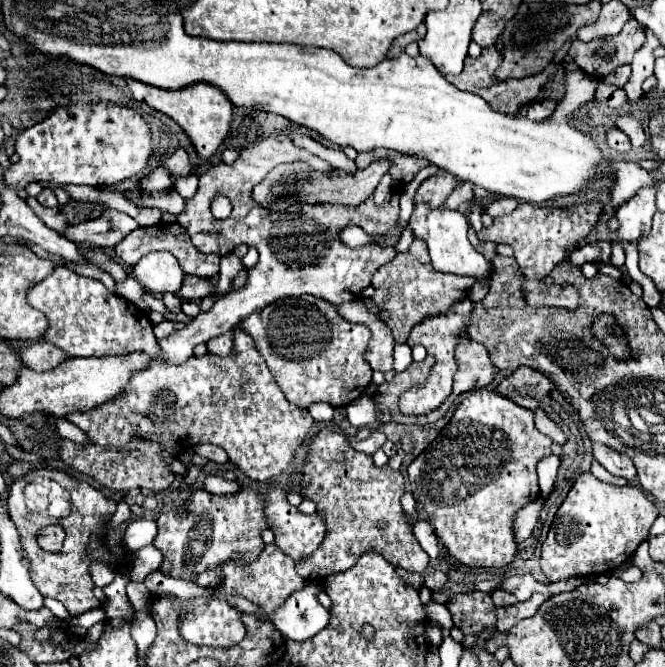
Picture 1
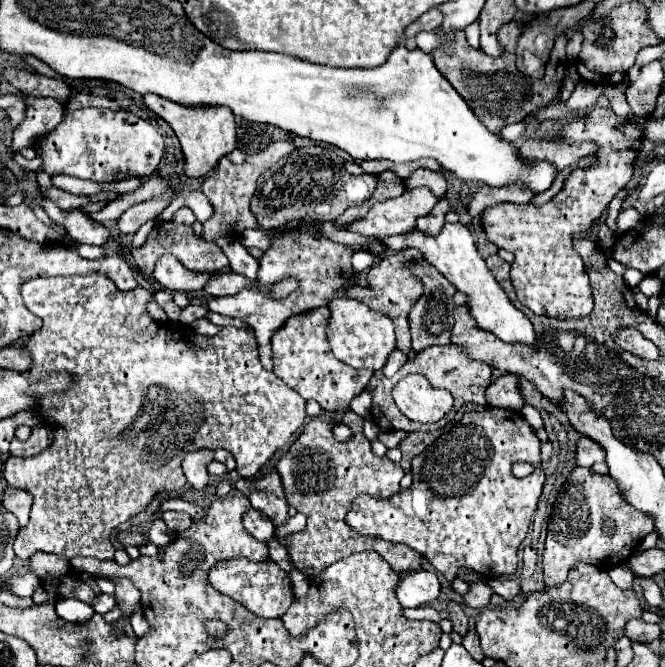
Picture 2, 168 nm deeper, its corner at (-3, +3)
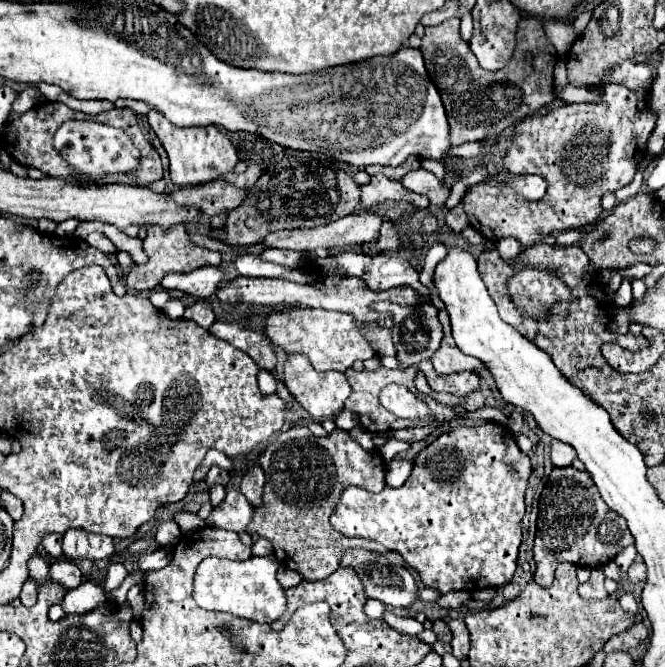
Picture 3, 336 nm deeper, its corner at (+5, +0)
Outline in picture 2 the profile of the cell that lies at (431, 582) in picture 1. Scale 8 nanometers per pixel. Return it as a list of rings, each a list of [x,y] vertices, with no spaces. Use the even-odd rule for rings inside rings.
[[[426,570],[410,572],[410,574],[398,578],[394,592],[396,592],[398,602],[404,608],[418,608],[418,606],[424,606],[438,598],[440,580],[434,572],[426,572]]]

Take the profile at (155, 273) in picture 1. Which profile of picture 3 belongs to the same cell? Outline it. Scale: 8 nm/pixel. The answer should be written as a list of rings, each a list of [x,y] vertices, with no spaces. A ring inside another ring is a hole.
[[[200,267],[200,269],[190,271],[190,273],[168,273],[162,277],[160,287],[166,291],[178,289],[178,291],[184,291],[188,295],[208,299],[210,295],[214,295],[216,287],[220,285],[220,279],[222,279],[220,269]]]

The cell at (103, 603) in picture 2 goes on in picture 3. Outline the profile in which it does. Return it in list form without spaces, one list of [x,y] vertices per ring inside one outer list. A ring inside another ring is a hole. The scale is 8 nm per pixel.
[[[86,581],[80,587],[70,589],[66,593],[66,597],[62,599],[62,605],[64,605],[66,613],[88,613],[88,611],[104,605],[104,601],[106,601],[104,589]]]

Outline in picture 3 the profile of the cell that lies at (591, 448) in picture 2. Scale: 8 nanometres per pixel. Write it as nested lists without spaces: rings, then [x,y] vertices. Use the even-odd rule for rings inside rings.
[[[552,441],[552,463],[554,467],[570,467],[572,461],[578,457],[576,451],[568,445],[568,443],[562,443],[562,441]]]

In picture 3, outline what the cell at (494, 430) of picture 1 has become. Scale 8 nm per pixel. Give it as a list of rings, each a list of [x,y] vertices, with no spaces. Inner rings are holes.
[[[486,421],[476,427],[458,425],[452,431],[442,433],[416,455],[414,469],[402,487],[384,487],[380,493],[368,493],[358,487],[344,489],[330,523],[346,537],[372,539],[390,551],[398,551],[404,561],[418,571],[422,583],[438,589],[442,595],[454,589],[476,591],[484,587],[500,587],[506,585],[516,571],[522,541],[520,521],[526,511],[524,493],[530,473],[530,457],[520,451],[514,435],[500,423]]]

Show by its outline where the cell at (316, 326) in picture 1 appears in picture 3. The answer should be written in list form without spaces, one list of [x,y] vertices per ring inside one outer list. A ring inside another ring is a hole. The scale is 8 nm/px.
[[[288,353],[284,363],[284,385],[294,395],[294,399],[316,419],[332,419],[344,409],[344,401],[350,397],[350,383],[344,373],[338,371],[318,371],[310,359],[302,353]]]

